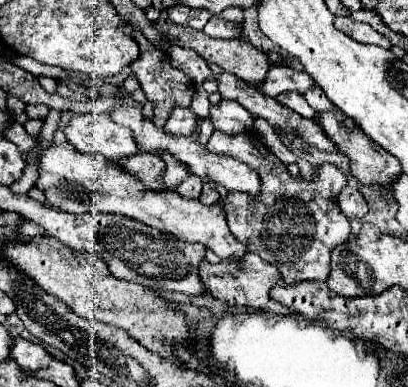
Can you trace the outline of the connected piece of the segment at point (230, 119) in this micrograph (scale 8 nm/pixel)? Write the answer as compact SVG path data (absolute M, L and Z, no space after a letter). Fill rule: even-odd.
M221 100L219 104L211 106L209 118L213 122L213 128L225 134L251 132L255 120L255 116L249 110L245 110L243 106L239 106L239 102L233 100Z

